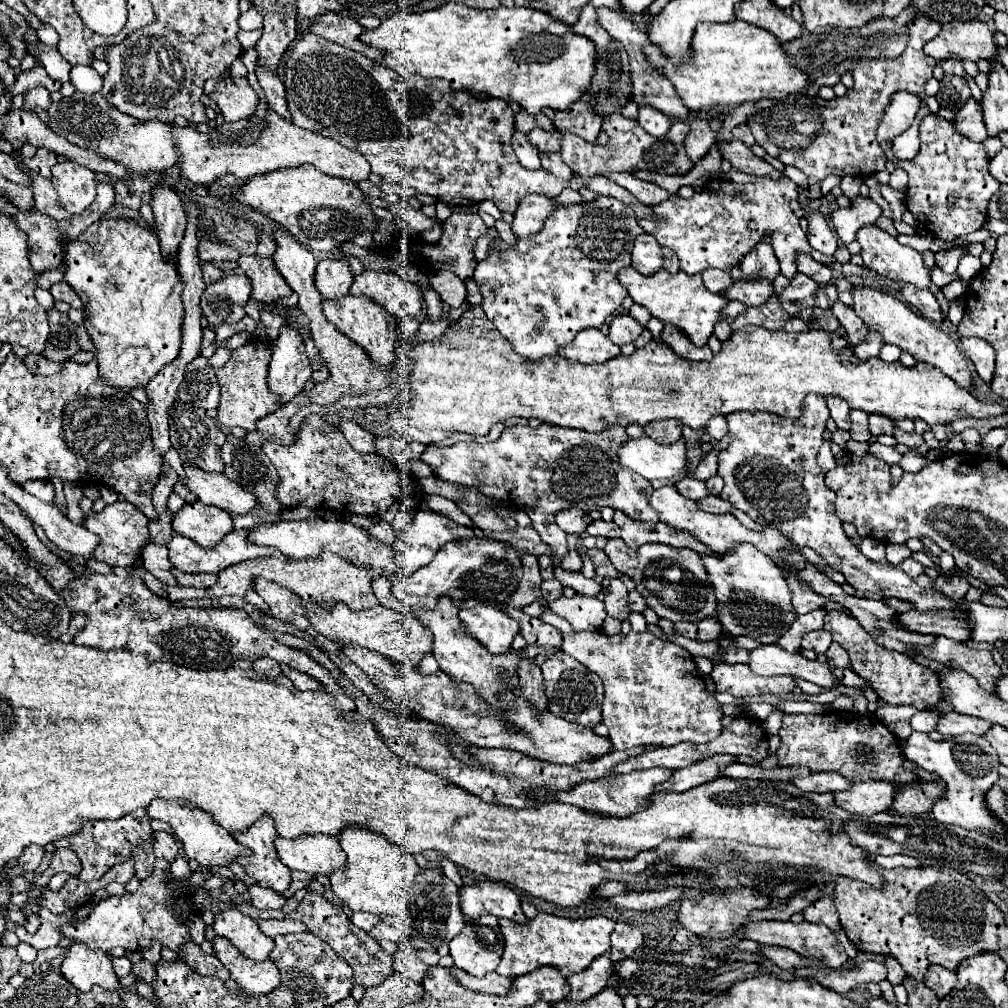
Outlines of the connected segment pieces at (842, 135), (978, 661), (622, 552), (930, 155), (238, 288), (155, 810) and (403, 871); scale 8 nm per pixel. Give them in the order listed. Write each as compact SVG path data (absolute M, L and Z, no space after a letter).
M922 16L912 20L906 50L894 60L860 60L852 70L854 88L848 90L844 98L834 98L832 102L820 100L818 106L812 98L800 96L796 102L776 102L774 106L758 114L752 114L748 118L748 126L756 138L756 144L760 144L770 156L778 158L780 162L802 170L810 180L810 196L814 200L822 198L818 184L828 174L870 176L884 170L888 160L876 140L876 128L894 92L908 90L912 94L918 94L923 102L925 84L932 78L932 70L938 62L926 56L922 46L938 32L940 24L936 24L936 20L928 20Z
M940 636L934 640L934 644L920 648L920 652L946 666L968 672L970 676L976 678L980 688L984 688L988 692L994 688L994 682L1002 676L1000 668L996 666L996 662L988 650L970 648L966 642L952 642L948 638Z
M610 538L606 542L604 552L620 574L628 574L636 582L636 590L646 596L648 606L670 622L692 620L700 622L706 616L716 614L716 598L712 584L708 584L708 576L704 566L700 564L700 556L688 548L674 548L668 544L644 544L636 550L628 548L622 538Z
M928 114L920 124L920 152L912 160L898 160L894 154L888 156L908 172L908 192L906 206L916 216L916 220L930 234L944 242L952 242L960 236L980 230L988 218L988 204L994 192L998 192L1000 182L988 172L988 156L982 142L970 142L962 136L956 126L938 116Z
M224 276L204 290L200 306L212 326L236 324L246 316L244 306L250 292L250 280L246 276Z
M155 799L147 808L147 814L151 819L162 820L166 824L170 824L176 832L176 838L182 842L182 848L186 852L186 856L190 860L196 860L202 866L226 866L228 862L236 860L238 856L250 856L252 852L248 852L248 848L244 848L242 844L238 844L228 830L220 828L216 822L212 822L212 818L202 812L196 806L184 804L182 800L162 800Z
M346 826L340 834L338 834L338 842L342 846L342 850L346 852L346 866L332 872L330 882L332 882L332 892L336 898L344 900L354 912L372 912L372 914L390 914L396 916L400 912L406 910L408 906L408 894L410 894L410 886L416 878L416 874L420 872L414 854L408 854L406 848L396 848L396 844L392 844L384 834L372 832L364 826Z

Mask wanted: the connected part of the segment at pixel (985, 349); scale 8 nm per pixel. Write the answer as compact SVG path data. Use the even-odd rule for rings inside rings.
M962 338L960 344L966 356L974 362L978 376L984 382L990 382L994 374L994 348L982 338Z

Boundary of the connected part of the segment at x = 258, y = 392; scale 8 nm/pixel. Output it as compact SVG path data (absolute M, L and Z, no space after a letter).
M252 338L244 346L232 350L232 358L224 364L224 368L216 374L220 382L220 406L218 406L218 422L224 426L240 426L248 432L256 430L256 422L270 412L280 408L276 394L268 388L268 364L272 356L272 346L266 340Z

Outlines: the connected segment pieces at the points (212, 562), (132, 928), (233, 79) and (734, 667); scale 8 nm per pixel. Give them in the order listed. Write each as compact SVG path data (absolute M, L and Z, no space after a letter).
M232 530L228 536L224 536L224 540L222 540L218 546L214 546L214 548L202 548L202 546L198 546L194 540L173 533L172 540L170 540L170 544L168 544L170 562L172 562L178 570L188 572L188 574L198 574L198 572L214 572L214 574L218 574L220 570L224 570L224 568L228 568L228 566L232 566L232 564L250 560L250 558L266 558L266 556L286 558L286 556L282 556L276 548L270 548L270 546L256 546L256 544L248 542L246 536L248 536L248 530Z
M158 858L154 862L154 872L140 882L140 888L134 894L126 892L124 896L108 896L100 900L84 922L64 924L62 934L72 942L84 942L90 948L104 952L116 946L128 952L146 950L152 946L154 940L158 940L164 948L180 954L184 944L194 942L190 936L190 924L196 916L194 892L188 894L180 880L172 876L168 860Z
M224 72L220 76L210 98L220 106L226 122L236 122L252 116L258 104L258 96L248 78L234 76L232 72Z
M714 664L710 672L718 692L728 692L732 696L750 694L788 694L794 690L794 680L790 676L758 676L748 664Z

